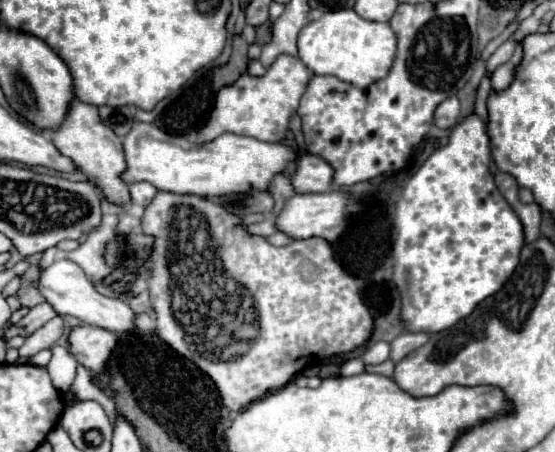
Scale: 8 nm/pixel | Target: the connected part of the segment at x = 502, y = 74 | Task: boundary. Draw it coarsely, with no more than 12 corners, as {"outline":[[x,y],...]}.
{"outline":[[522,43],[514,55],[492,73],[492,91],[504,91],[522,63]]}

